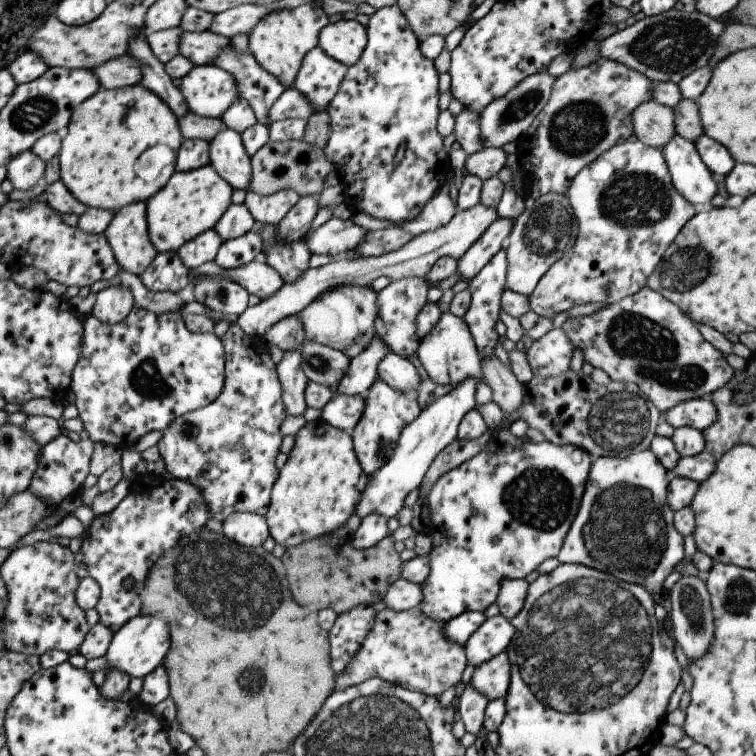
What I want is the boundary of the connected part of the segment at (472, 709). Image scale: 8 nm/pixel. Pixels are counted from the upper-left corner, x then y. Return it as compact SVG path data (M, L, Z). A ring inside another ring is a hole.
M464 684L459 698L457 698L457 712L465 732L474 736L482 735L482 723L484 720L484 709L487 707L487 700L481 692L471 688L470 684Z

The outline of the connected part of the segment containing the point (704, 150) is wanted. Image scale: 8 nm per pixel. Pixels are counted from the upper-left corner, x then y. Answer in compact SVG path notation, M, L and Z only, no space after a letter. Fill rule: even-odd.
M699 135L693 144L711 174L725 176L735 166L734 160L727 150L707 135Z

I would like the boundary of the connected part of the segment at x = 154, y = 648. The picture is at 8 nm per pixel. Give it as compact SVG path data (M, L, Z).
M139 613L137 616L130 618L118 631L112 633L110 643L104 654L107 662L106 668L125 672L129 678L143 679L150 674L155 668L158 668L163 662L165 652L169 650L169 630L167 622L155 616L144 615Z

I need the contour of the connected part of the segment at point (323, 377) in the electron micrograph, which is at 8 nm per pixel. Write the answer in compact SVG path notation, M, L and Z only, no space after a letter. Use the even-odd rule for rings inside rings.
M303 340L300 350L300 370L307 381L334 389L347 372L350 358L345 353L315 341Z

